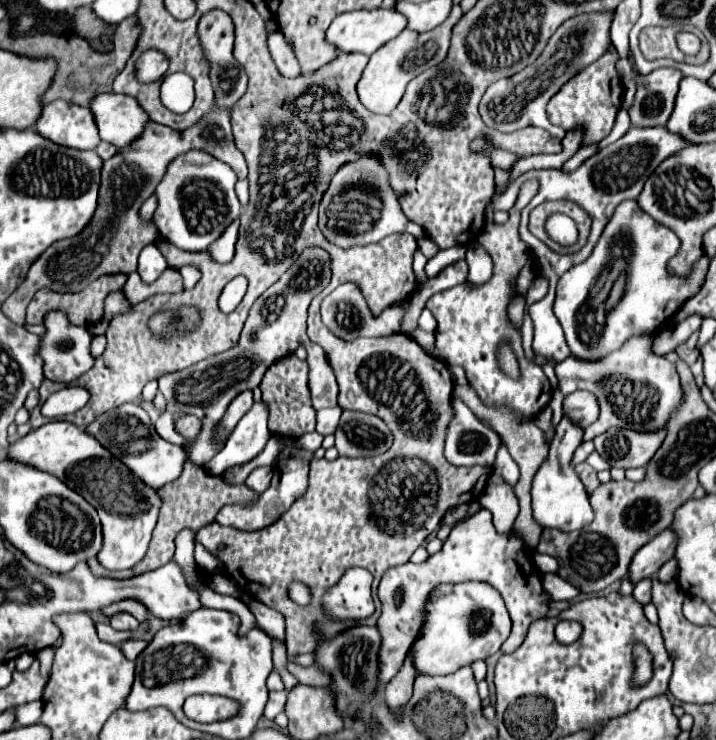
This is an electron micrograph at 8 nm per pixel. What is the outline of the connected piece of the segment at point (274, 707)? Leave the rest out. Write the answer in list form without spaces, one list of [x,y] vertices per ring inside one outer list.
[[[282,690],[282,692],[270,692],[270,700],[268,700],[266,708],[264,708],[264,716],[268,720],[274,720],[276,714],[284,712],[286,700],[288,700],[288,692],[286,690]]]

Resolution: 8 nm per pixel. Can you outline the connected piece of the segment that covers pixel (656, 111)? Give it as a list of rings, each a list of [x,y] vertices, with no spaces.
[[[618,60],[618,72],[624,80],[638,80],[634,102],[628,110],[632,126],[666,126],[682,74],[672,68],[660,68],[642,76],[634,72],[630,60]]]

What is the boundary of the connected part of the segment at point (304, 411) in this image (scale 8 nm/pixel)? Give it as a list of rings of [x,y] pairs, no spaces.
[[[294,354],[284,356],[274,362],[268,372],[262,378],[260,384],[262,398],[266,398],[270,408],[268,428],[272,434],[284,434],[292,438],[300,438],[306,432],[312,432],[316,426],[316,412],[310,402],[310,390],[308,390],[308,364],[304,360],[298,360]]]

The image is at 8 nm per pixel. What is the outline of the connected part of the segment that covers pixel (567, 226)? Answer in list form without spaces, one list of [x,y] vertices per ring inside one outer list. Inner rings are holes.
[[[552,214],[546,222],[546,232],[560,244],[574,244],[578,238],[576,224],[570,222],[564,214]]]

